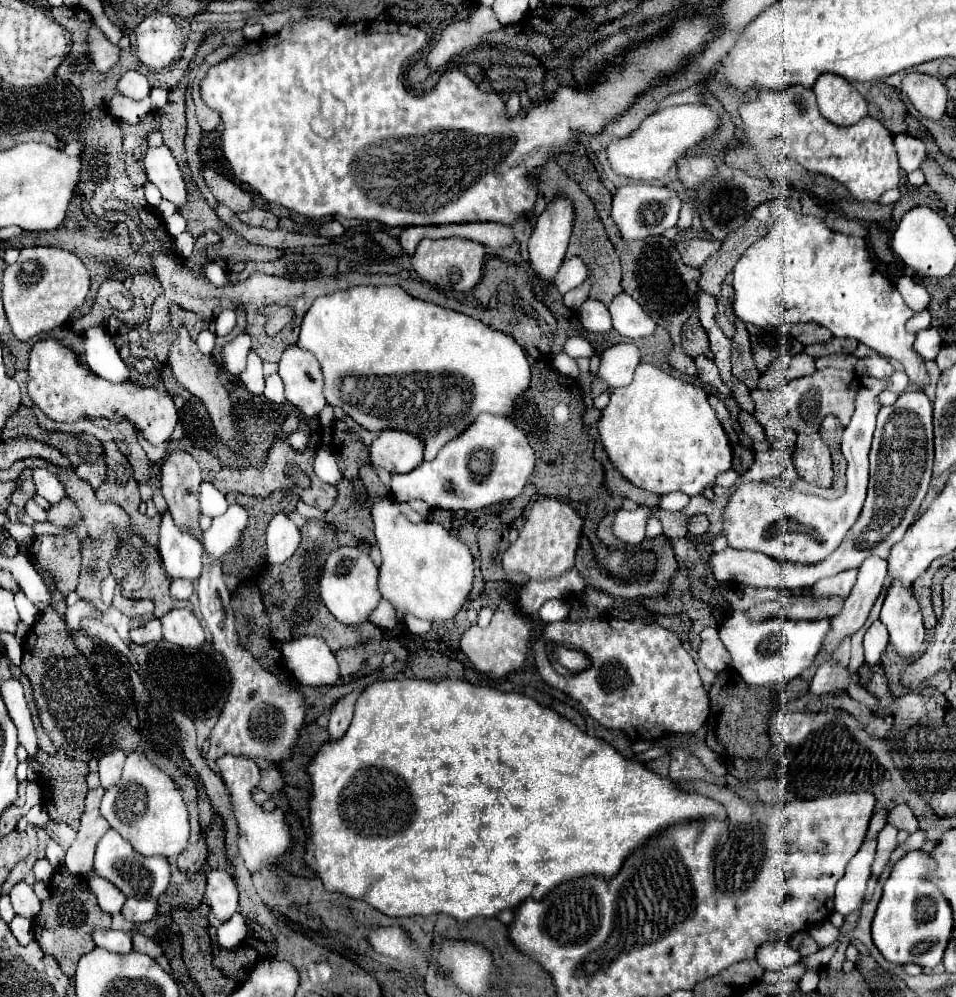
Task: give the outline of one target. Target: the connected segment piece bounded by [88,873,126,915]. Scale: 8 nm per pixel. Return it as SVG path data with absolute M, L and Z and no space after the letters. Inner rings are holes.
M94 873L88 877L88 885L90 885L92 893L98 897L98 905L104 913L108 913L108 915L120 913L126 897L114 885L110 885L106 879L96 877Z

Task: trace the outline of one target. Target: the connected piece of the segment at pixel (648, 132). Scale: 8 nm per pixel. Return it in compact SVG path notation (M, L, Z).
M678 105L658 109L650 117L646 117L636 131L628 137L610 141L606 155L614 173L630 177L634 181L654 181L668 173L674 167L674 161L680 155L686 155L692 147L696 147L706 135L714 133L720 117L710 111L706 105Z

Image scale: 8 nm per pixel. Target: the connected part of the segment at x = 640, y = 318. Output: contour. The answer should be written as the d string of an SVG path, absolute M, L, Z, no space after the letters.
M626 293L614 297L608 311L612 315L614 329L624 337L650 337L656 331L652 317Z

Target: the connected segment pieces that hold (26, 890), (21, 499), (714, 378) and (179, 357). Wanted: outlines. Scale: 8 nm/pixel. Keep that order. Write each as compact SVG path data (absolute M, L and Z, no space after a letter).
M20 881L18 885L12 887L10 899L12 899L12 905L14 905L14 913L16 913L16 915L22 915L22 917L26 917L26 919L36 919L36 917L38 917L40 901L38 901L38 897L34 895L32 887L26 885L24 881Z
M24 469L22 475L16 479L16 491L12 493L12 503L16 507L24 507L24 503L34 495L34 483L32 483L32 471Z
M700 355L700 357L694 359L694 363L696 363L696 367L698 367L698 377L702 379L702 383L706 383L706 385L710 385L712 389L716 389L716 393L722 395L722 397L732 395L732 389L722 381L722 377L720 377L720 373L718 373L718 367L714 365L712 359Z
M184 325L178 327L176 331L176 339L172 341L170 345L170 353L168 353L168 365L174 373L174 379L178 383L182 383L192 395L200 397L214 421L214 427L216 427L216 433L220 435L220 439L230 445L230 447L238 447L242 443L238 431L234 429L234 421L232 421L232 415L230 415L230 399L228 399L228 393L224 389L224 385L220 383L218 379L218 367L214 365L214 361L208 357L208 355L202 355L198 349L196 349L196 343L190 339L188 335L188 329Z

